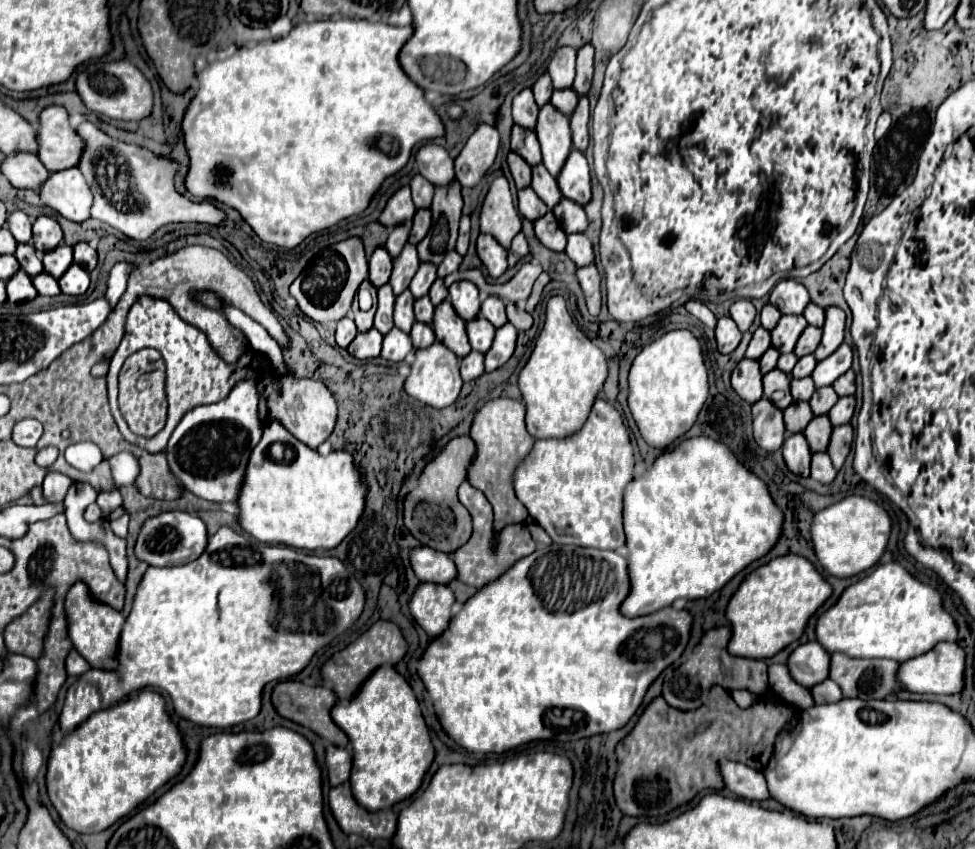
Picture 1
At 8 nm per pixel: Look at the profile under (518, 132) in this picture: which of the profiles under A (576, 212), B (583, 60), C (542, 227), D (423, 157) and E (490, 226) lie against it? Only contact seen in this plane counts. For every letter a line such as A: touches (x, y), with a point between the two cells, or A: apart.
A: apart
B: apart
C: apart
D: apart
E: apart

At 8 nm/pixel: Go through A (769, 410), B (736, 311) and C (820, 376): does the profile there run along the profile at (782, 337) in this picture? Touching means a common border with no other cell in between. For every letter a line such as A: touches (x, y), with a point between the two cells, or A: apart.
A: apart
B: apart
C: apart

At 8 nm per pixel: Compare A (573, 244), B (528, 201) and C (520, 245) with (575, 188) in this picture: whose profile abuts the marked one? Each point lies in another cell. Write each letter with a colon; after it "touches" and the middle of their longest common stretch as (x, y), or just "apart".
A: apart
B: apart
C: apart

